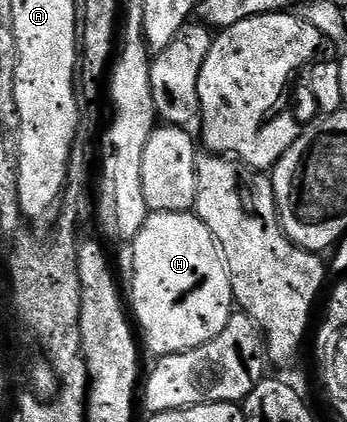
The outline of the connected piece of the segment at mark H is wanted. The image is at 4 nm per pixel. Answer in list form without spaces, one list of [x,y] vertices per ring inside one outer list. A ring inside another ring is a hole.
[[[193,211],[188,213],[150,213],[145,218],[143,227],[137,232],[136,237],[132,238],[131,245],[133,245],[133,305],[131,301],[131,313],[135,321],[135,316],[137,316],[138,322],[136,321],[136,324],[139,329],[139,324],[141,324],[141,329],[145,332],[144,348],[146,345],[153,352],[153,355],[166,357],[172,353],[191,351],[195,347],[203,347],[207,343],[211,343],[215,339],[215,335],[219,335],[223,331],[223,327],[227,327],[227,319],[235,311],[233,292],[229,282],[229,269],[225,265],[224,257],[221,256],[221,250],[217,248],[217,241],[213,238],[213,232],[197,218],[196,212]]]

